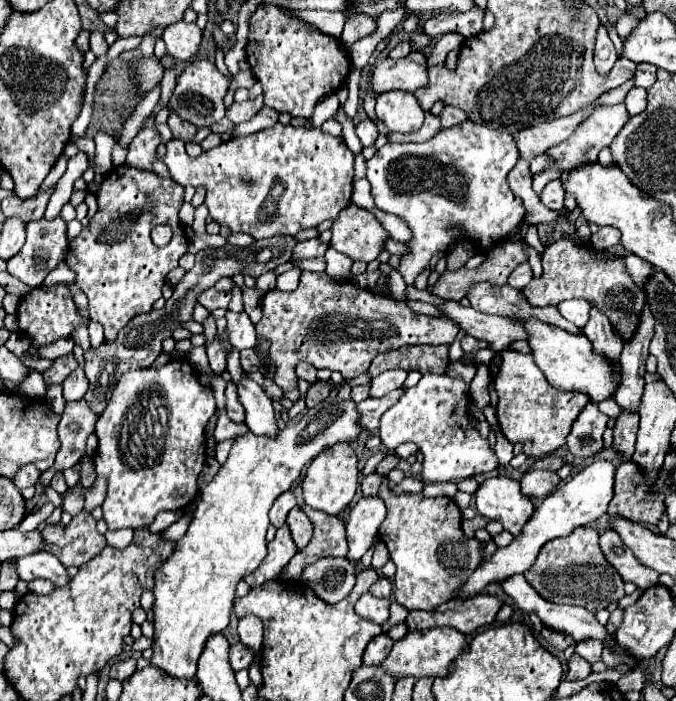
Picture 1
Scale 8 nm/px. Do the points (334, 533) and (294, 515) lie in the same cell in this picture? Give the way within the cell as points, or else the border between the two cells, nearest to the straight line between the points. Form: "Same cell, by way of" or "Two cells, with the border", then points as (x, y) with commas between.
Two cells, with the border (297, 550), (304, 549), (314, 534), (314, 524), (299, 506)

